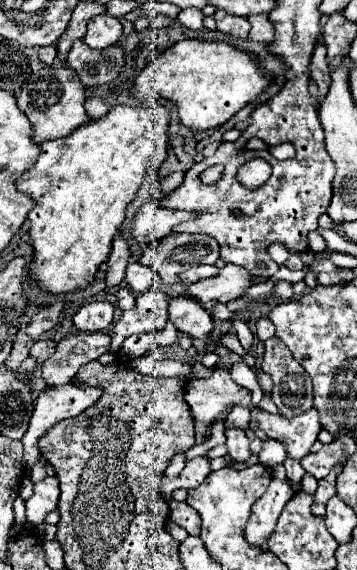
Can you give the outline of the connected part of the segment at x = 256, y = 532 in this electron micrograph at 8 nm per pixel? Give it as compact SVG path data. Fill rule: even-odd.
M273 478L265 494L253 504L249 522L245 526L245 540L249 546L265 546L267 538L275 532L277 518L287 504L287 500L293 496L293 490L287 482Z

